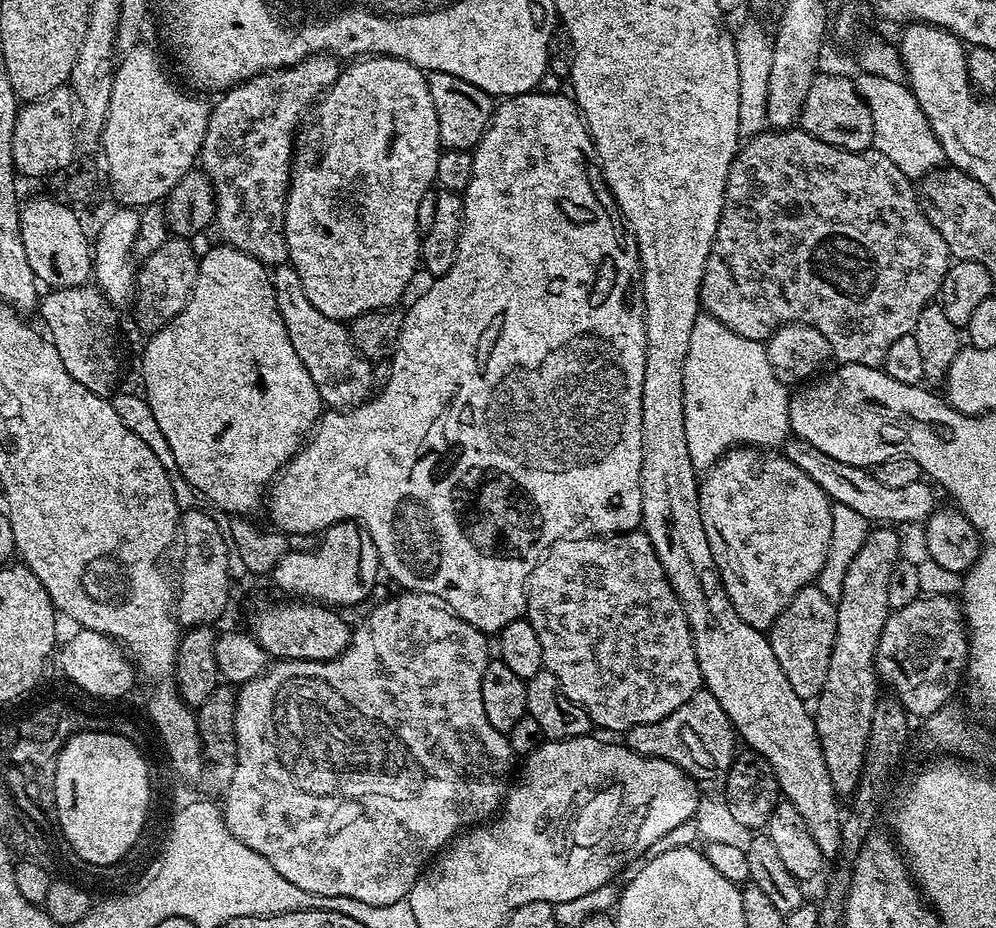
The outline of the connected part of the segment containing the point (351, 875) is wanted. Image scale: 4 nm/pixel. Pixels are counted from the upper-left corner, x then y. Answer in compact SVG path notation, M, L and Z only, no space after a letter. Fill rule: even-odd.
M407 590L399 594L401 596L382 601L360 625L355 625L346 650L342 650L342 654L334 659L322 662L277 659L263 676L239 685L234 718L236 773L226 785L226 792L236 796L240 805L236 808L236 800L232 796L222 800L222 815L228 829L251 848L255 848L262 858L273 861L282 878L294 882L294 886L310 894L358 898L358 902L370 902L374 906L386 906L390 902L405 899L429 861L453 837L485 823L501 811L506 785L509 783L508 771L514 761L507 735L490 726L486 709L482 707L482 670L486 670L490 659L489 637L470 626L470 622L453 614L444 605L442 598ZM248 796L273 796L276 804L268 808L272 817L269 820L252 820L248 824L248 808L244 805Z

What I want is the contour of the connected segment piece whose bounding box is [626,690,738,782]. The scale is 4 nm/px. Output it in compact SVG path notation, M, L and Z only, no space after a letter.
M701 690L690 698L690 702L682 702L674 714L662 718L662 722L650 722L646 726L634 726L626 734L626 747L634 750L639 756L653 756L674 762L687 772L693 780L716 780L728 775L733 760L738 755L738 737L732 727L730 718L722 706L718 706L718 698L707 690Z

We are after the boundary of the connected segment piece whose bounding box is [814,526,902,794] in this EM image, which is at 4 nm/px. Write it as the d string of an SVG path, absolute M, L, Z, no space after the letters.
M892 526L873 527L865 545L846 571L842 596L835 603L836 637L830 654L830 670L826 670L824 688L814 701L814 719L822 758L826 758L826 770L830 770L830 782L834 782L840 794L852 794L859 786L871 734L871 718L882 692L882 684L876 674L876 651L890 611L886 598L890 570L902 556L900 536L896 532L899 531Z

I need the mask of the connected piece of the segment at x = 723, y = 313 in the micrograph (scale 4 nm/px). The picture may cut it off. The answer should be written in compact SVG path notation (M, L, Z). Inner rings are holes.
M793 126L783 130L765 130L741 143L734 162L730 166L728 185L724 191L724 209L718 222L716 237L706 262L704 277L700 283L700 306L707 315L718 318L722 326L742 334L742 338L766 342L776 333L776 329L786 324L808 324L830 342L833 357L840 364L861 364L879 368L886 358L886 350L898 338L909 335L918 322L918 314L927 304L933 303L940 295L940 287L950 267L948 243L934 230L924 208L920 205L918 188L908 179L886 154L875 150L847 152L830 146L810 134Z

